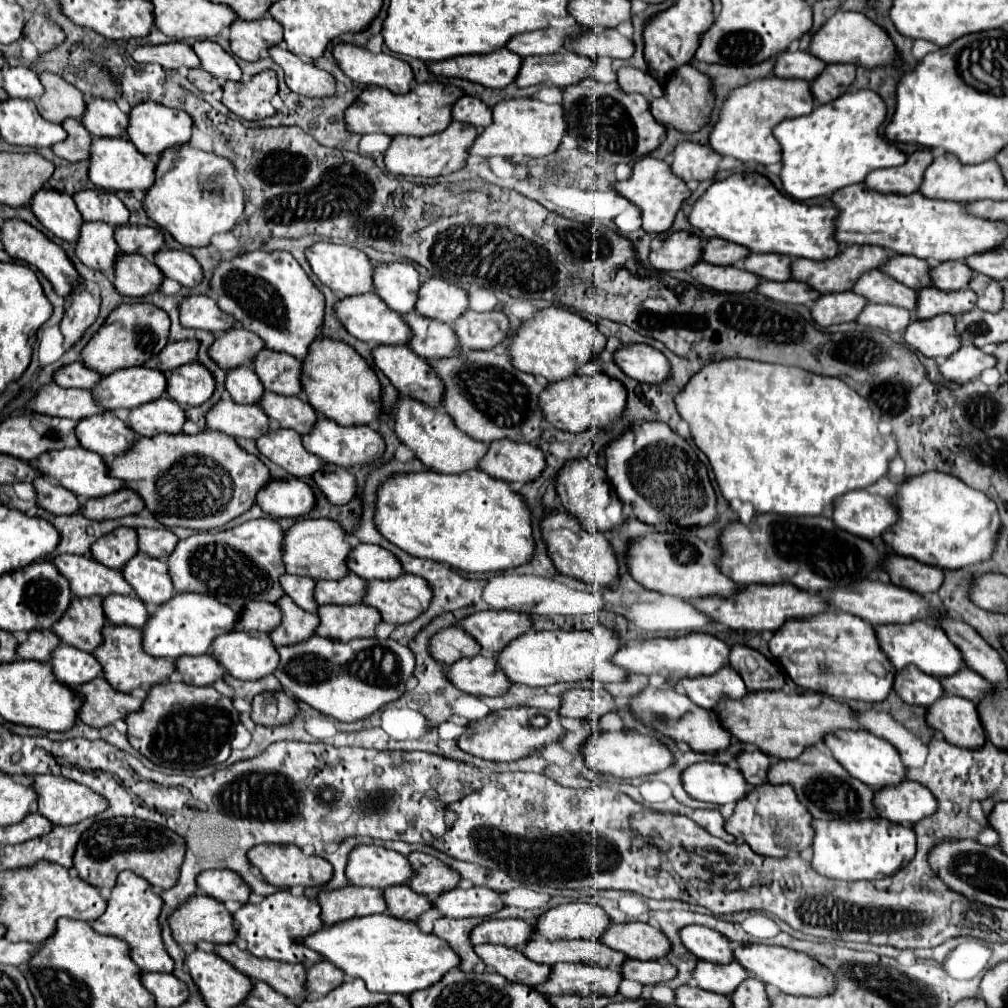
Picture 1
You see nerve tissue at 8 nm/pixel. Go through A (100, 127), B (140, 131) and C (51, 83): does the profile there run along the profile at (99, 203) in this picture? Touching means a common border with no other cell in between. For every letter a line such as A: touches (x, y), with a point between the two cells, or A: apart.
A: apart
B: apart
C: apart

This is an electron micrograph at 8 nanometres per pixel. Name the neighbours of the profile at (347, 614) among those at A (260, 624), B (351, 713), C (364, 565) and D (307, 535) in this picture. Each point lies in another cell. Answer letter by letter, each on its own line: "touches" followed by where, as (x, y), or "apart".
A: apart
B: touches (342, 641)
C: apart
D: apart

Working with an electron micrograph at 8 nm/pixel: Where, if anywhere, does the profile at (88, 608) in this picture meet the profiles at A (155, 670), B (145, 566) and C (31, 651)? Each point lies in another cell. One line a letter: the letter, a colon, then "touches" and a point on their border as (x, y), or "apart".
A: touches (101, 637)
B: apart
C: touches (55, 635)

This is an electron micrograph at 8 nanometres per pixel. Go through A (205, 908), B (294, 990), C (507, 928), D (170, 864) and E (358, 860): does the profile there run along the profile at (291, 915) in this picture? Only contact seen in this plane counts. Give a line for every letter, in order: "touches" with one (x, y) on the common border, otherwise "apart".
A: touches (235, 927)
B: touches (271, 959)
C: apart
D: apart
E: apart

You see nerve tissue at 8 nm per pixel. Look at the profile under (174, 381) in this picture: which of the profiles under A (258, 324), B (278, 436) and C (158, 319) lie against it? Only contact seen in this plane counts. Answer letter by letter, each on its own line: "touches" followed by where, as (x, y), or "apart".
A: apart
B: apart
C: apart

